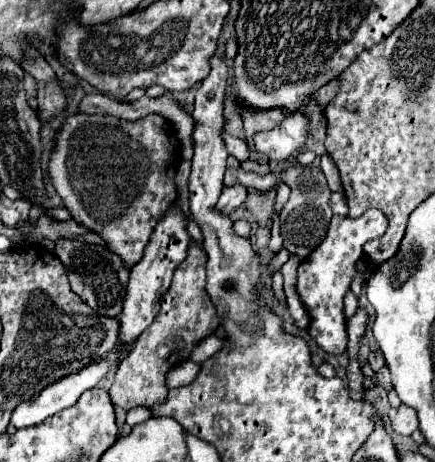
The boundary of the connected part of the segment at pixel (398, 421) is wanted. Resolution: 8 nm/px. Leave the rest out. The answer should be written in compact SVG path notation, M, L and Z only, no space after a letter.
M401 404L399 408L391 408L389 410L389 420L391 420L393 430L397 434L405 434L405 436L413 434L417 430L417 426L419 426L417 416L415 416L415 410L411 410L405 404Z

